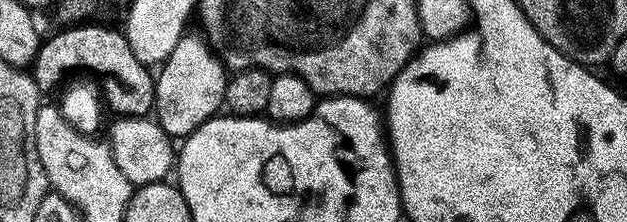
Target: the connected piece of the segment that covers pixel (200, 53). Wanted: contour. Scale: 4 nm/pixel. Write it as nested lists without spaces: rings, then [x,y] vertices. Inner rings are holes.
[[[188,33],[162,64],[155,80],[154,118],[172,140],[185,141],[201,125],[216,118],[225,107],[229,72],[202,34]],[[200,35],[200,36],[199,36]],[[163,71],[163,72],[162,72]],[[220,110],[220,111],[219,111]]]

